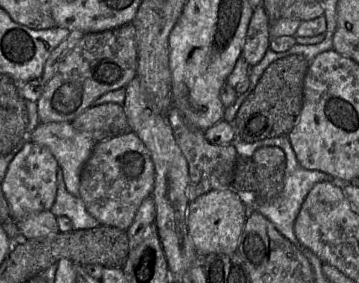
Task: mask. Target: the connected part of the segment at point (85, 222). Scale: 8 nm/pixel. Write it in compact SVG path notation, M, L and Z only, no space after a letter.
M57 165L57 193L50 211L56 216L64 215L72 221L74 230L91 229L100 223L90 215L80 197L74 196L66 189L62 169Z

